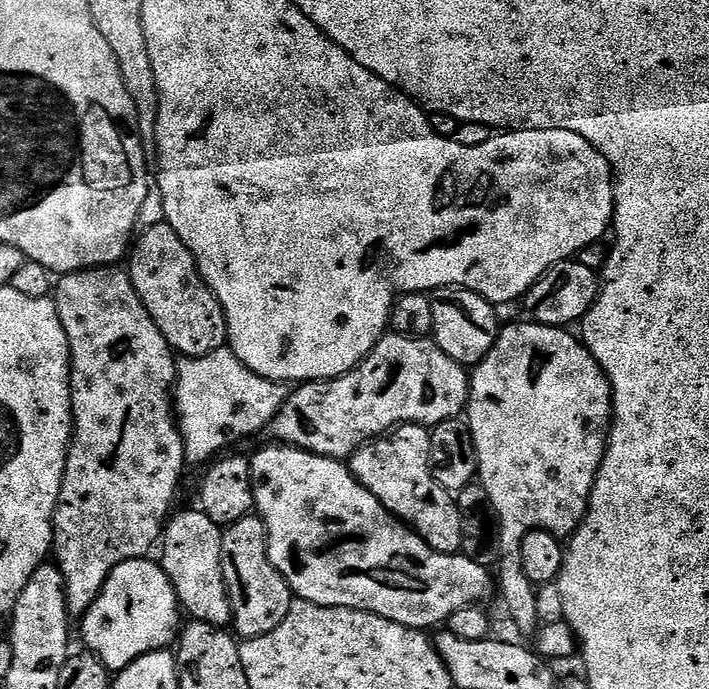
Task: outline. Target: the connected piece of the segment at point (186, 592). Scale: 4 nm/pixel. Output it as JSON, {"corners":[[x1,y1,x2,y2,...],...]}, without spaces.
{"corners":[[203,510,195,511,177,511,165,523,162,533,164,549,158,555,158,563,174,586,181,609,187,615,189,612,193,621,227,629,232,622,232,607,228,601,228,588,224,585,220,561,224,534,221,525,211,520]]}

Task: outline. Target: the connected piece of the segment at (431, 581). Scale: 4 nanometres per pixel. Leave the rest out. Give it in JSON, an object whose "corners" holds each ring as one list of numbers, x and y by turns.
{"corners":[[275,446,276,448,264,448,255,457,251,457,252,466,252,503,254,505,255,515,260,517,264,524,264,529,268,535,268,557,274,567,286,578,286,582,292,587,293,597,314,602,318,606,327,608,356,608,359,612,373,612,375,616,386,618,390,622,398,622,407,628,417,630,435,629,443,625,458,610,483,605,484,599,492,592,492,580,488,577,489,569,482,564,473,564,463,562,464,564,452,564,453,557,447,552,436,552,433,548,418,545,418,537,407,524,396,519,392,513,386,511,382,502,366,490,357,482,356,477,352,475,347,463,331,460,325,456,315,456,313,452,304,452,301,448,295,446]]}

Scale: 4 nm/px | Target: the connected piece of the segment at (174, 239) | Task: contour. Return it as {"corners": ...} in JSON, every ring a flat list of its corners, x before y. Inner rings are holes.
{"corners":[[163,222,135,237,126,260,126,271,150,318,162,330,173,353,184,358,205,356,228,343,228,323,218,298,200,277,196,260,182,238],[181,352,181,353,180,353]]}

